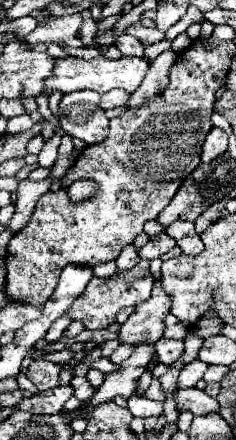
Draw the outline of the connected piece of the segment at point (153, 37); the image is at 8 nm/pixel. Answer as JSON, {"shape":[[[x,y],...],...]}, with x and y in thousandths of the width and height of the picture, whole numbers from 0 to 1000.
{"shape":[[[593,52],[559,57],[551,66],[534,66],[534,75],[568,80],[576,89],[593,89],[610,107],[627,107],[627,102],[644,102],[644,98],[669,98],[669,93],[686,93],[686,89],[695,89],[695,75],[686,75],[686,70],[669,70],[669,66],[627,66],[627,61],[602,61]]]}

